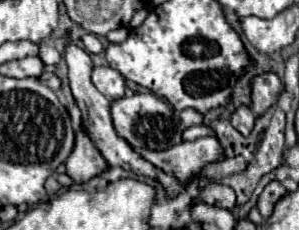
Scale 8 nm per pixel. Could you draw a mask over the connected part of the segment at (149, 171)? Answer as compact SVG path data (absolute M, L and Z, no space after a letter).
M67 46L65 50L65 60L67 60L67 66L69 66L69 82L71 82L71 92L77 100L77 106L81 111L81 120L83 120L83 130L89 134L89 138L93 140L93 144L97 146L97 150L101 152L101 156L113 164L113 166L121 166L125 170L133 170L137 174L145 174L145 176L153 176L157 178L165 188L167 188L167 194L173 196L173 194L179 194L183 190L183 186L169 174L163 174L159 168L155 168L153 164L145 162L143 158L137 158L137 152L123 140L117 136L117 132L113 130L113 124L111 124L111 114L109 114L109 100L97 92L97 88L93 86L91 82L91 70L93 70L93 62L89 58L89 54L83 50L83 48L77 48L77 46Z

